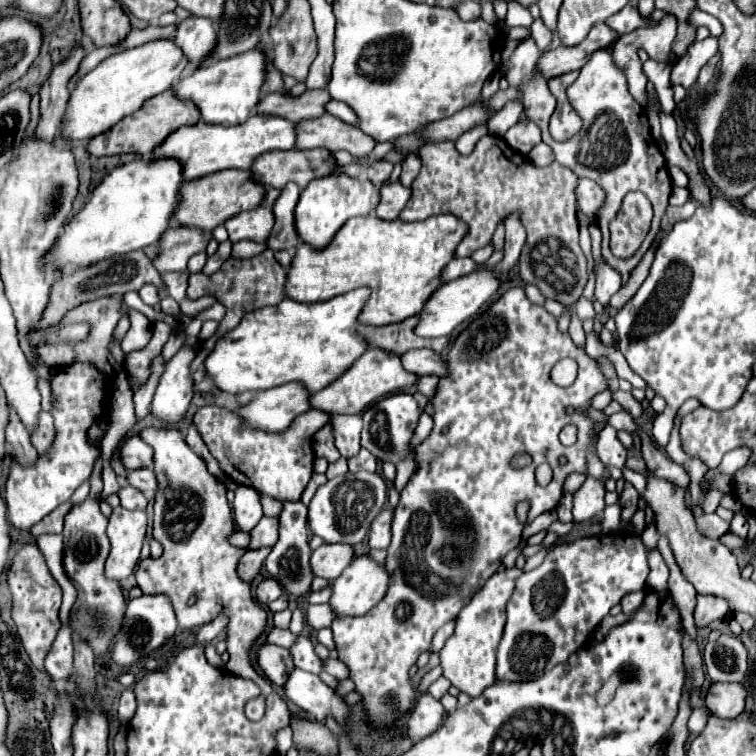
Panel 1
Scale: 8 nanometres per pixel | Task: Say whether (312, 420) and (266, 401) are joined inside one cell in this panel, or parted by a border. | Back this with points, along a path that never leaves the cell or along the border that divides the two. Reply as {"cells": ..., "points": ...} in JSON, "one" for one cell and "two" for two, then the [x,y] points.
{"cells":"two","points":[[235,411],[236,416],[241,416],[247,422],[247,425],[252,426],[252,428],[267,431],[285,431],[299,415],[313,409]]}

